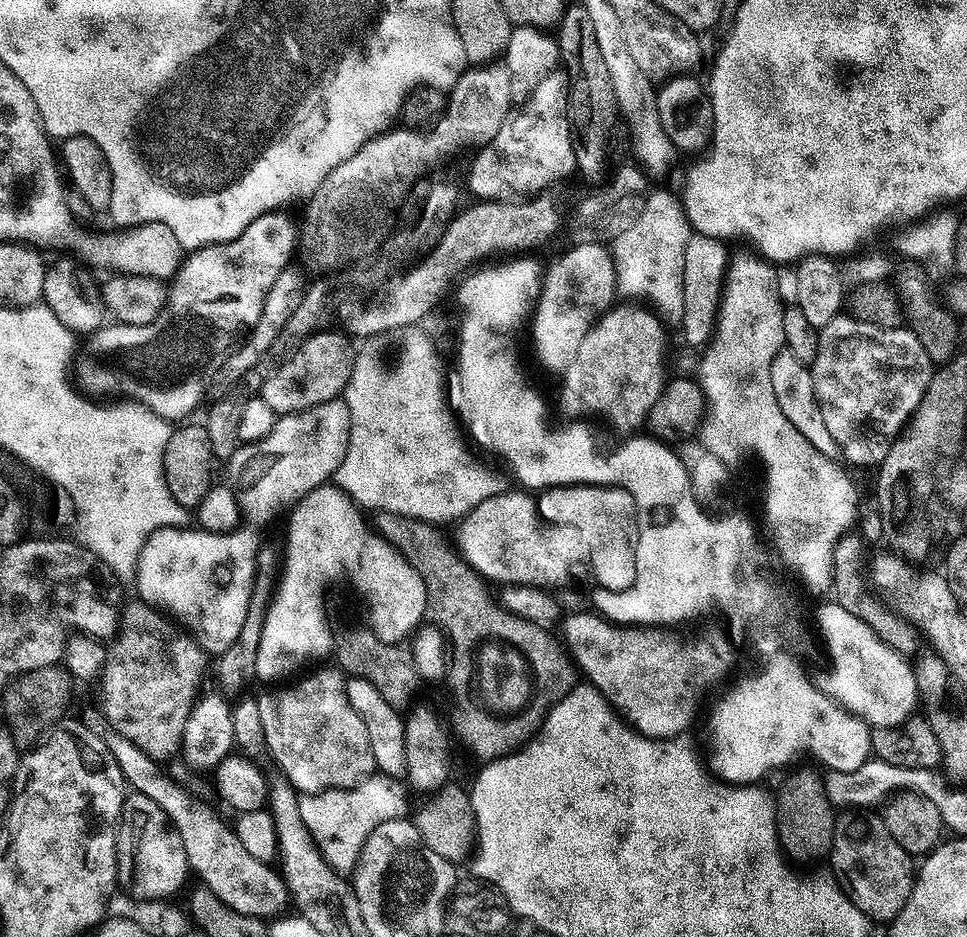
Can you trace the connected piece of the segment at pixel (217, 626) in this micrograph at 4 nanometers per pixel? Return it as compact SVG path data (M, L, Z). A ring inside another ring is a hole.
M180 526L159 528L145 542L134 583L143 603L167 610L205 652L219 654L234 646L250 610L258 575L256 536L245 530L227 534L184 531L188 530Z

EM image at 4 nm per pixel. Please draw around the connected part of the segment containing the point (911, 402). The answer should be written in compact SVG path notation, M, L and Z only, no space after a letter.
M841 314L835 316L830 322L826 322L824 328L819 329L820 337L818 338L818 354L814 354L814 362L810 365L812 381L814 382L814 394L818 406L822 410L822 422L826 422L826 430L830 430L835 447L840 447L840 452L852 464L857 464L860 468L875 469L886 458L886 454L890 450L890 446L896 441L896 437L900 435L905 424L914 414L914 410L918 406L918 402L922 402L922 394L926 394L926 386L930 382L934 371L934 361L928 357L926 350L922 346L922 342L918 342L918 338L912 329L907 326L898 328L876 328L873 324L867 324L861 320L856 320L850 314Z

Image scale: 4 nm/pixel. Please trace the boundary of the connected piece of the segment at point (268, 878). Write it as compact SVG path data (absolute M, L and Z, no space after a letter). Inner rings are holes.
M101 715L88 716L82 724L104 743L110 754L114 754L114 762L118 762L118 770L122 770L125 785L133 792L146 794L150 802L158 802L161 810L168 815L168 823L182 838L188 867L195 875L196 872L200 875L199 883L203 887L210 889L230 910L243 916L267 921L285 911L283 908L290 904L290 893L283 875L277 869L275 872L271 863L247 853L246 846L238 842L235 827L229 821L227 824L206 801L191 796L182 785L175 784L166 773L160 772L161 765L157 761L151 760L132 742L113 731Z

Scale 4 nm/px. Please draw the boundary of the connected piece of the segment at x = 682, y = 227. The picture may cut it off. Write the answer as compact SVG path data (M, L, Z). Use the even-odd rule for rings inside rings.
M649 191L642 214L633 229L614 241L619 295L645 296L661 317L680 318L683 314L683 266L687 242L692 235L692 226L688 223L688 215L684 213L681 197L671 196L668 192Z

